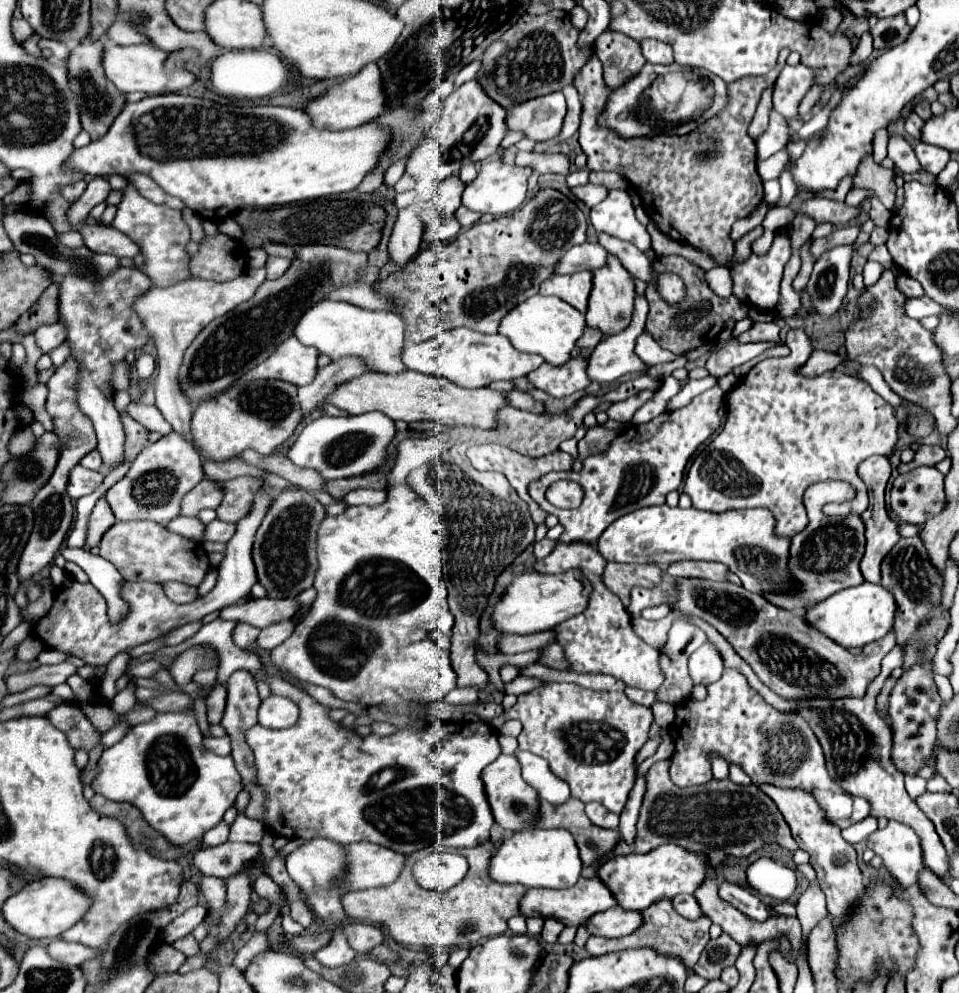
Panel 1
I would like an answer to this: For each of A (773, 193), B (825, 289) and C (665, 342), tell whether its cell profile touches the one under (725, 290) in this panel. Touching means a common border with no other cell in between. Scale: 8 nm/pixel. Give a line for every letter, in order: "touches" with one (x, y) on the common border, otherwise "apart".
A: apart
B: apart
C: touches (712, 290)

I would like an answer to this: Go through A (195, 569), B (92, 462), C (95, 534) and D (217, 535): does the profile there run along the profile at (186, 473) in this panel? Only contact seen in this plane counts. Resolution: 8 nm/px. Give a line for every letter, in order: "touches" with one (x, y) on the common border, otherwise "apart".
A: touches (142, 519)
B: apart
C: touches (110, 507)
D: apart

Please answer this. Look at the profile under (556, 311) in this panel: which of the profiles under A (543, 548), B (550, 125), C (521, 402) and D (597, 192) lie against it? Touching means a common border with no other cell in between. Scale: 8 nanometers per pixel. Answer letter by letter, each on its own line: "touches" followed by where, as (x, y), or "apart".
A: apart
B: apart
C: apart
D: apart

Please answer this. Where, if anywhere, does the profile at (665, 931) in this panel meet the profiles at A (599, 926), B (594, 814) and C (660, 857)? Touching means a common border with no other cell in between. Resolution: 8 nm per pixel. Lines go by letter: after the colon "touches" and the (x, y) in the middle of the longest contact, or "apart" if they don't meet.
A: touches (621, 936)
B: apart
C: touches (657, 903)

